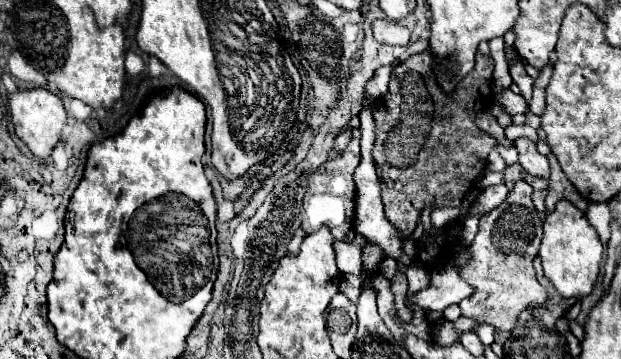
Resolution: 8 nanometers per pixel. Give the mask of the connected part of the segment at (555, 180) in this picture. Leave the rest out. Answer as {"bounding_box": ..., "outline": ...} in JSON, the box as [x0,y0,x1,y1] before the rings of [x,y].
{"bounding_box":[538,153,588,222],"outline":[[[550,153],[548,156],[550,170],[552,170],[552,174],[550,174],[550,188],[548,188],[548,198],[546,198],[546,210],[544,212],[538,214],[538,217],[541,219],[541,222],[552,213],[552,208],[556,206],[556,202],[558,200],[570,200],[576,208],[580,208],[580,210],[586,210],[586,206],[588,206],[588,202],[580,196],[580,192],[570,184],[570,180],[564,176],[564,172],[562,172],[562,168],[553,153]]]}

